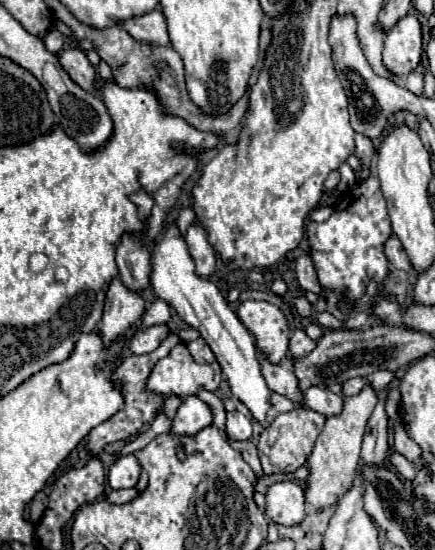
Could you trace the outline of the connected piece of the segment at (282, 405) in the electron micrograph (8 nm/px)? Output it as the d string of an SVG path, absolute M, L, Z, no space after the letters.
M275 392L271 394L271 404L273 404L273 408L275 408L277 412L289 412L289 410L295 408L291 400L287 400L287 398L283 398L281 394L275 394Z

